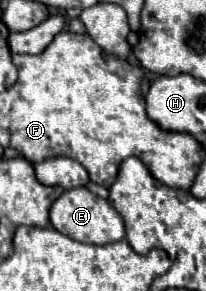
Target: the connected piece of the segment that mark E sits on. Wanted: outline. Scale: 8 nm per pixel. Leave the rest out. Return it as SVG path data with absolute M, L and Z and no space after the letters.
M72 188L66 190L52 206L50 206L50 224L78 240L78 242L86 242L86 244L110 244L110 242L118 242L124 238L124 222L122 216L112 208L112 204L96 194L92 194L88 188Z

